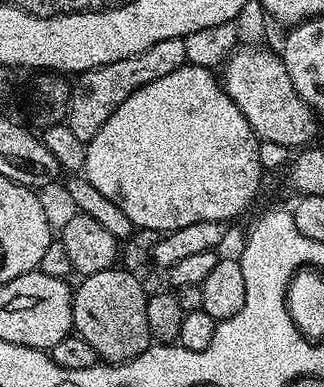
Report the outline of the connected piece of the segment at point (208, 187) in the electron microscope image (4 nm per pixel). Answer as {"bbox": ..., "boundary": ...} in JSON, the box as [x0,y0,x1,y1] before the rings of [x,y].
{"bbox":[83,63,262,234],"boundary":[[[187,63],[134,90],[106,118],[102,130],[87,141],[83,175],[110,202],[118,205],[137,229],[149,228],[155,234],[163,234],[182,226],[194,226],[194,222],[229,222],[240,215],[260,188],[260,148],[262,144],[256,132],[246,122],[242,110],[234,106],[217,73]]]}

